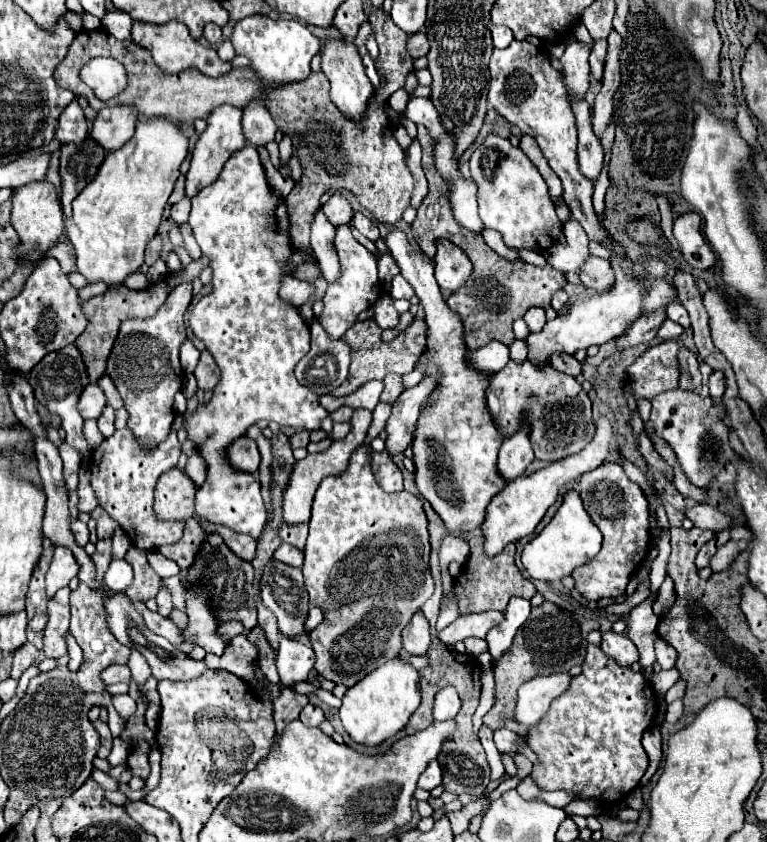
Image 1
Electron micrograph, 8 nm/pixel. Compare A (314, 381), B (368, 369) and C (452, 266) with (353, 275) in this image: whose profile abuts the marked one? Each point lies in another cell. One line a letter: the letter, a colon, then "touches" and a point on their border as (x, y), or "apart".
A: touches (326, 331)
B: touches (350, 327)
C: apart

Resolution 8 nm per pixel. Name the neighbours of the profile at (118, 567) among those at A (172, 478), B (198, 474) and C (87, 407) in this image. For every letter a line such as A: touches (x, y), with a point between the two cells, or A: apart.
A: apart
B: apart
C: apart

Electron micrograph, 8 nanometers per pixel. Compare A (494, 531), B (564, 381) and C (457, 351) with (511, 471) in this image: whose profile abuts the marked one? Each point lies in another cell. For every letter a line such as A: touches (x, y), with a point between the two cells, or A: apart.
A: touches (514, 479)
B: touches (528, 438)
C: touches (496, 464)

